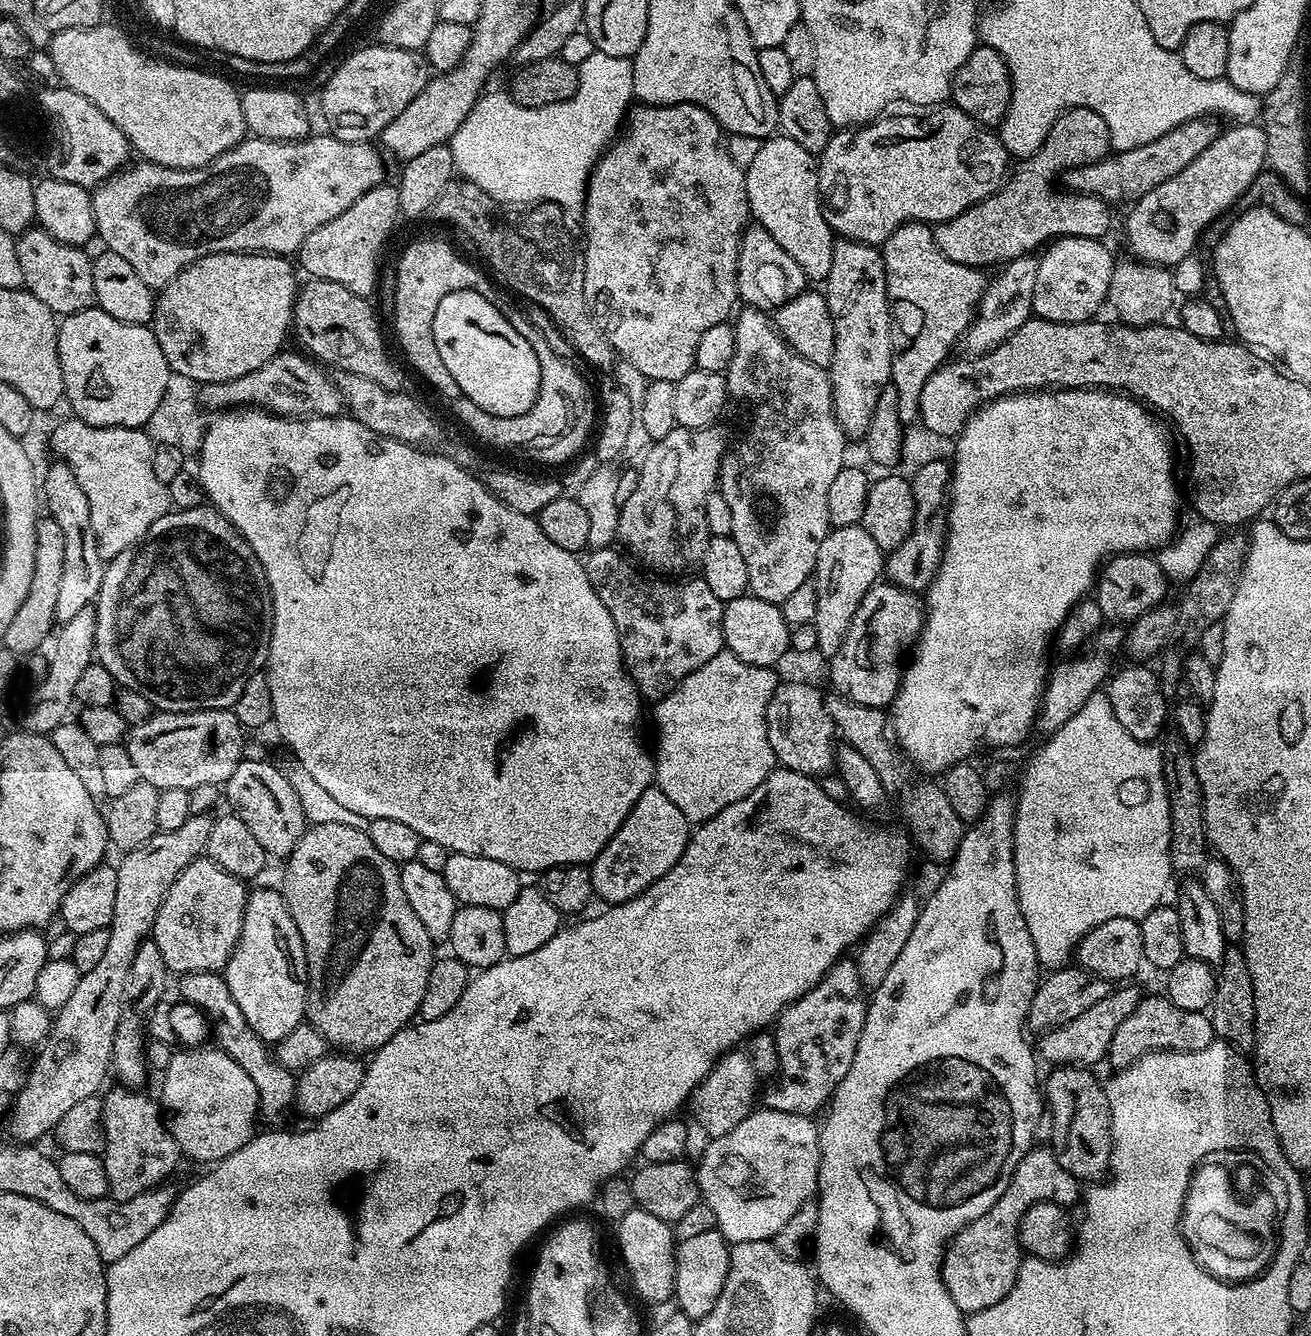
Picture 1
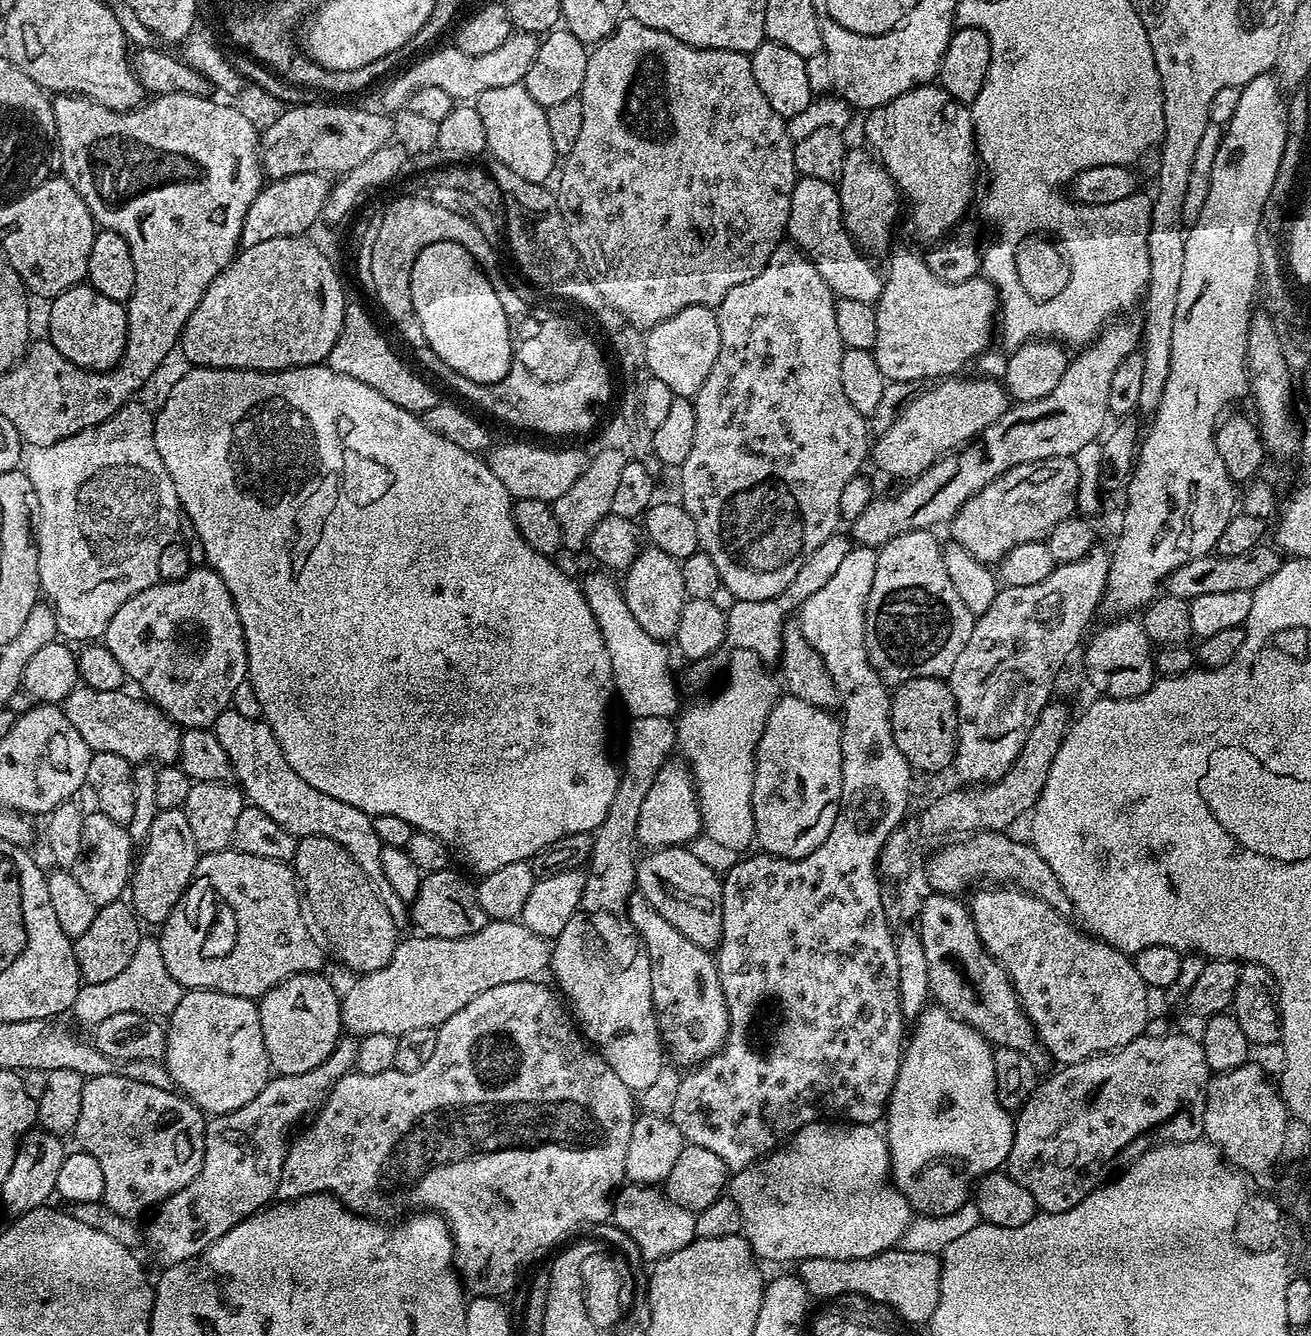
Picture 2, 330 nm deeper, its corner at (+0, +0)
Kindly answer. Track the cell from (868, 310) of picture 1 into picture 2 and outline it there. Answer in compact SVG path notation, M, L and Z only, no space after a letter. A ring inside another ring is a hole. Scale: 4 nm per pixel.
M849 147L845 151L838 191L844 225L860 251L872 258L887 253L893 247L892 231L896 228L896 215L902 212L902 197L884 165L867 147Z

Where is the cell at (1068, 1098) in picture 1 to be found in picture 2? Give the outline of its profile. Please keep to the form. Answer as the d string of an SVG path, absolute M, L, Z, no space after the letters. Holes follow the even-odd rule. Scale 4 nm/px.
M928 894L920 908L920 917L914 921L922 951L926 953L931 999L952 1016L969 1024L975 1032L981 1032L985 1040L998 1042L1001 1048L1019 1048L1037 1066L1049 1063L1050 1057L1024 1013L1006 970L986 950L982 938L978 938L972 913L962 901L954 896Z

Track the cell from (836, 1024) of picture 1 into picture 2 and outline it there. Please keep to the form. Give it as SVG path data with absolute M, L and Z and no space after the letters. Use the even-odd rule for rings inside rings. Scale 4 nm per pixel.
M853 546L846 555L846 558L840 563L838 570L828 579L826 586L824 586L822 590L815 591L810 598L806 599L805 604L802 605L798 611L798 617L800 617L798 627L802 630L806 642L810 642L810 646L814 646L814 650L818 650L818 658L822 658L826 670L830 670L830 678L834 682L836 692L840 696L839 707L841 709L844 708L844 716L842 715L842 723L840 725L840 737L842 738L842 794L840 795L840 809L834 818L834 826L830 826L830 834L826 834L826 842L822 842L822 846L810 850L810 854L806 854L802 858L787 860L781 856L769 856L767 852L760 850L757 851L757 856L748 854L743 858L737 859L740 861L738 861L728 873L723 873L722 876L724 886L722 890L722 938L720 939L720 947L715 949L714 959L716 969L720 975L720 985L722 986L722 994L726 1002L726 1010L728 1011L728 1037L724 1040L724 1046L721 1051L714 1053L709 1060L705 1060L703 1064L693 1067L681 1075L680 1085L675 1095L670 1118L674 1122L674 1126L678 1126L678 1130L684 1135L687 1143L693 1144L694 1146L702 1146L706 1150L711 1150L714 1154L718 1154L718 1158L722 1158L722 1162L727 1164L729 1169L732 1170L747 1168L749 1164L756 1163L757 1160L767 1156L769 1152L781 1147L781 1145L785 1143L786 1138L791 1137L792 1133L800 1128L806 1127L808 1124L814 1123L816 1120L827 1121L829 1118L839 1118L841 1121L851 1122L853 1124L875 1125L877 1123L876 1119L878 1119L879 1116L881 1119L881 1117L885 1115L888 1099L894 1090L894 1082L898 1078L902 1049L906 1043L906 1021L900 1009L900 995L898 994L898 954L896 953L894 932L893 929L889 928L886 922L886 916L882 912L882 901L879 897L882 880L878 875L878 865L880 863L880 851L882 850L882 846L891 838L892 833L904 823L906 817L909 815L908 794L912 790L912 775L914 775L914 769L912 765L908 763L907 758L902 754L902 750L898 750L898 742L894 742L894 734L892 733L892 692L890 691L889 685L885 684L883 678L878 674L878 670L874 670L874 666L870 666L870 658L866 650L866 602L870 598L870 586L874 586L876 554L877 549Z

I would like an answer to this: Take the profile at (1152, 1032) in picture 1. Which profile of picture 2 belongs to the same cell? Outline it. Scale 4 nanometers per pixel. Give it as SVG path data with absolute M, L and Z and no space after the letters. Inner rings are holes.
M1143 1035L1114 1052L1099 1052L1097 1056L1065 1064L1056 1071L1060 1072L1049 1080L1041 1079L1034 1094L1018 1109L1014 1142L1006 1161L1008 1175L1034 1194L1040 1212L1065 1212L1078 1206L1082 1198L1129 1163L1128 1147L1139 1136L1148 1136L1159 1128L1164 1131L1163 1139L1173 1144L1188 1143L1204 1136L1204 1107L1210 1073L1204 1048L1195 1035Z

